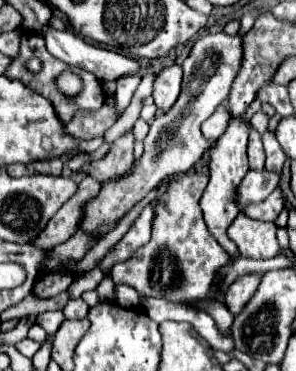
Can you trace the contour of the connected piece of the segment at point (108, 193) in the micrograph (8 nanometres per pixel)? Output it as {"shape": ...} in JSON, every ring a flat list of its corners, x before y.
{"shape":[[208,33,194,43,190,55,182,63,184,79,182,79,180,99,172,105,172,109,168,109,166,113,162,113,152,121,150,133,144,139,144,153,134,163,134,169,124,177,102,183,100,193,84,205,84,217,78,227,80,231,88,235,96,235,98,239,104,237,120,223,120,219,138,201,142,201,164,179,186,173,196,165,196,161,200,161,204,153,208,153,214,147,216,143,214,139,202,137,201,125,216,111,220,103,224,103,224,99,228,99,232,79,240,69,240,59,242,59,240,41,242,41,240,35]]}

